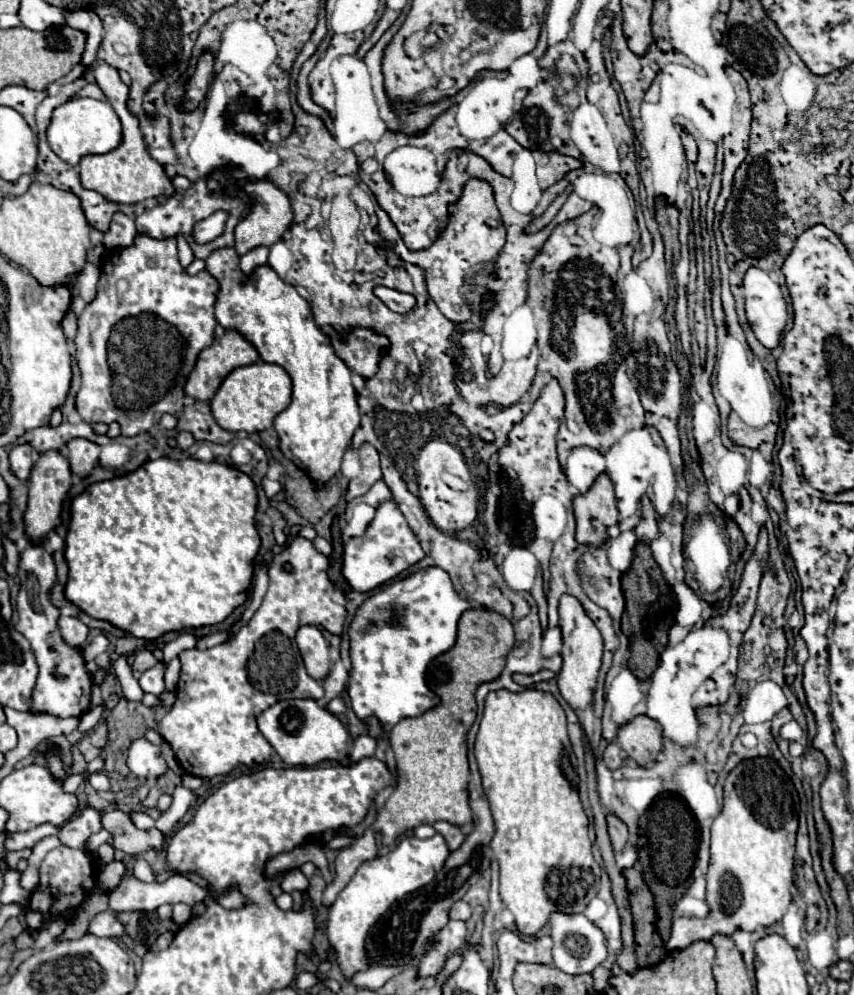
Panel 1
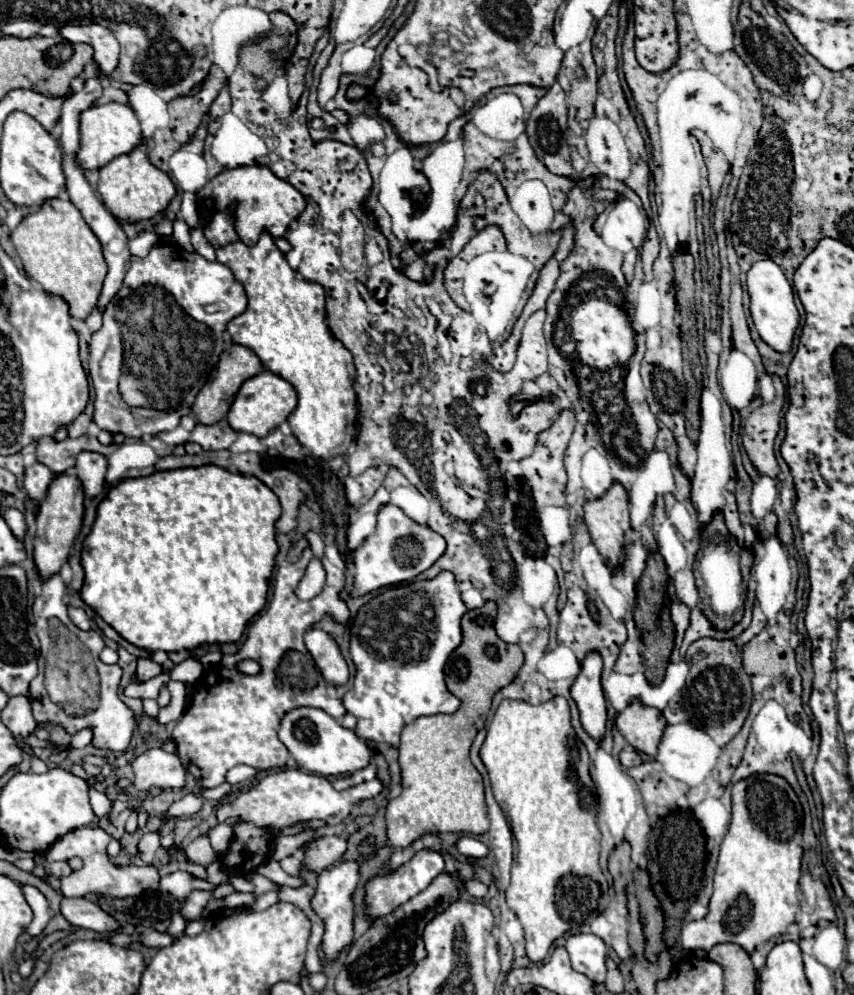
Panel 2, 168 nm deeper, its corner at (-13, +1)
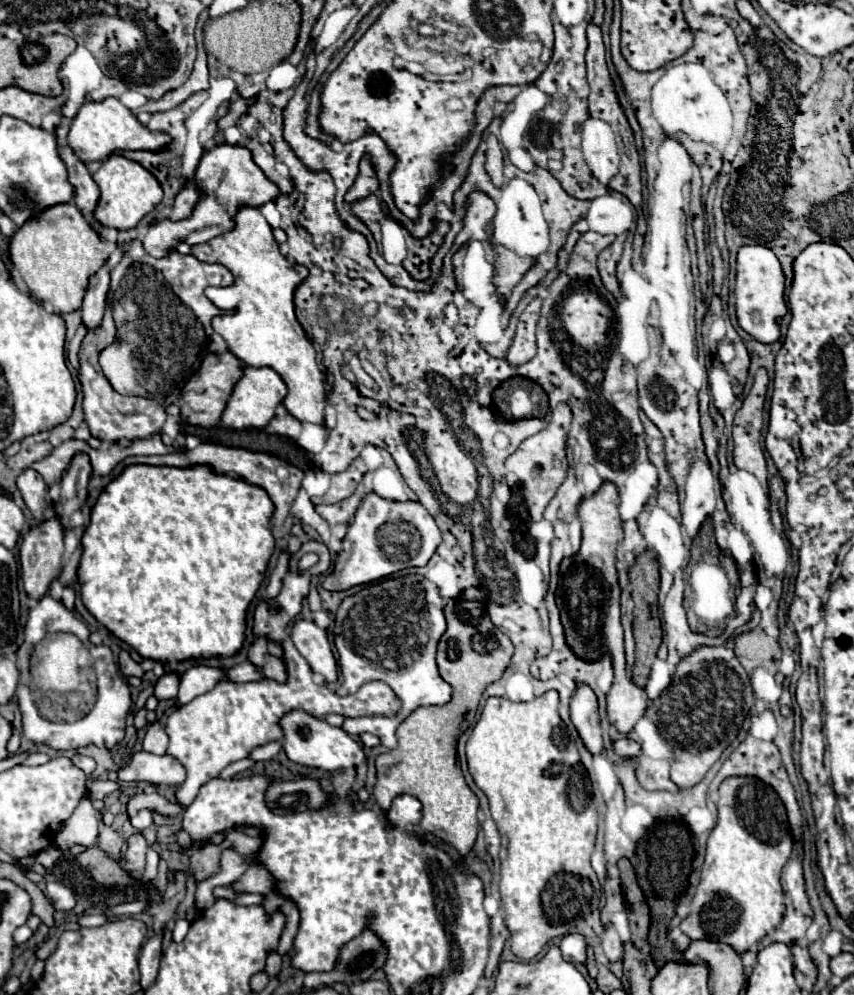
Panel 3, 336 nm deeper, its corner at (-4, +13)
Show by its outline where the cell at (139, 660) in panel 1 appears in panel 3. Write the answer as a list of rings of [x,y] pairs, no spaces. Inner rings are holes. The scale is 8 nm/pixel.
[[[121,650],[121,654],[119,654],[119,668],[121,668],[121,674],[123,674],[125,678],[129,678],[129,676],[141,678],[141,676],[143,676],[141,666],[129,656],[127,650]]]

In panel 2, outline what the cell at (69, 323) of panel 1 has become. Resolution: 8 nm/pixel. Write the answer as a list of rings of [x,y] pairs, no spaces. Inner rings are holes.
[[[50,198],[40,206],[40,210],[32,210],[10,234],[12,244],[16,248],[18,258],[24,264],[24,270],[32,280],[42,284],[46,292],[60,294],[68,304],[70,304],[70,314],[78,320],[84,320],[92,308],[96,306],[102,290],[102,282],[106,278],[106,262],[102,256],[102,246],[96,234],[90,230],[90,226],[84,222],[80,210],[70,202],[70,200],[60,200],[60,198]]]

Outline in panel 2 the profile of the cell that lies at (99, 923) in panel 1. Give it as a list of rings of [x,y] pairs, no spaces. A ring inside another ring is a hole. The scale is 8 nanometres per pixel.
[[[62,898],[62,916],[78,928],[88,928],[100,934],[114,934],[120,930],[120,922],[110,914],[104,914],[100,906],[86,898]]]

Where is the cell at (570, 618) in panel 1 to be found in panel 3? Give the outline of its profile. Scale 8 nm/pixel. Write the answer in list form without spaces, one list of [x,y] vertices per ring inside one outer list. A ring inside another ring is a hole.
[[[585,684],[577,686],[577,692],[571,700],[571,722],[577,728],[585,748],[591,754],[601,754],[603,738],[601,738],[601,724],[597,714],[597,698],[593,690]]]

